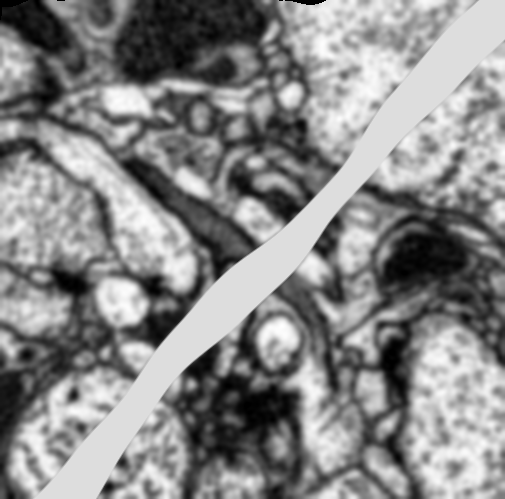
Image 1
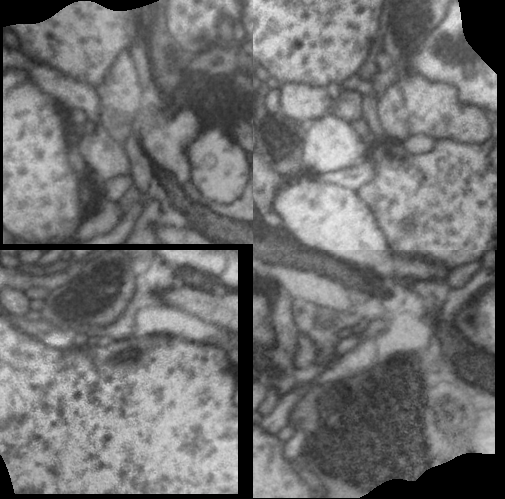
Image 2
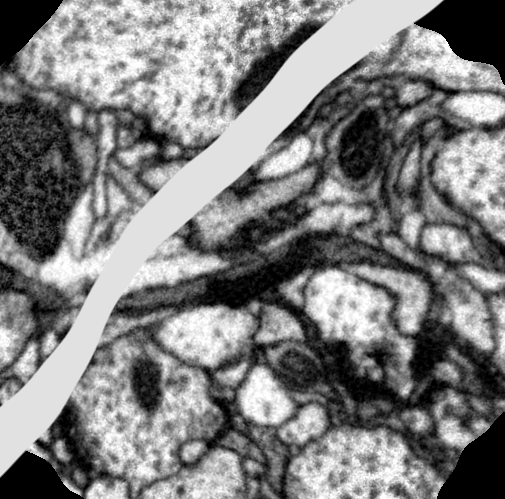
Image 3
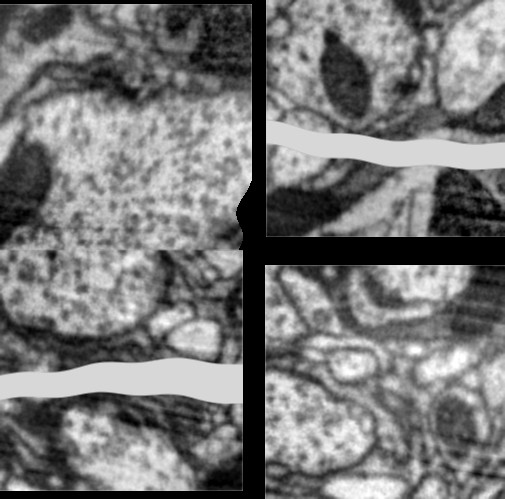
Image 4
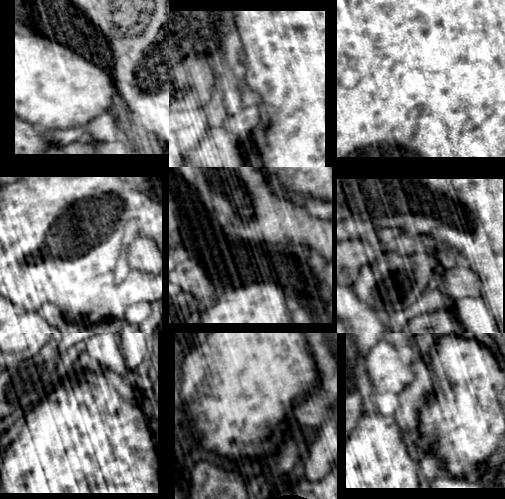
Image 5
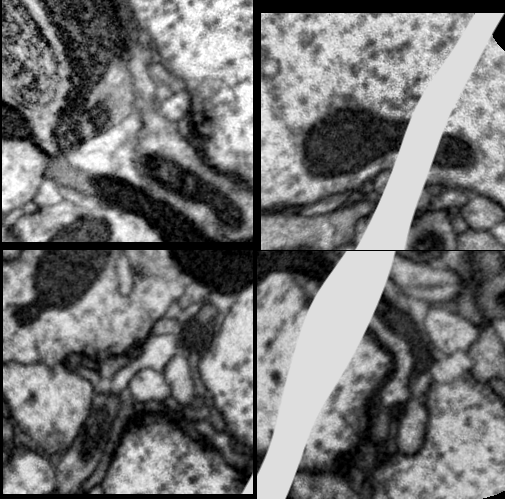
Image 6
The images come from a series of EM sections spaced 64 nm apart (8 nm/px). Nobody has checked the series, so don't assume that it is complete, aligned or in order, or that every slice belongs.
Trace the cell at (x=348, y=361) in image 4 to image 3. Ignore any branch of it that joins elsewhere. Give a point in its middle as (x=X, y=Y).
(x=451, y=244)

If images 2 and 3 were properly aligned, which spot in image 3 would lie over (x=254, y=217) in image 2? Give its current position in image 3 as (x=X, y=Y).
(x=274, y=291)

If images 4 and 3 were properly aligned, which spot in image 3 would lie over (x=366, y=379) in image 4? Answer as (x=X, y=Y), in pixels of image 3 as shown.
(x=436, y=216)

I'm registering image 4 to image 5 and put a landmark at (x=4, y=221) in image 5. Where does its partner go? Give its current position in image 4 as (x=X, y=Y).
(x=375, y=8)

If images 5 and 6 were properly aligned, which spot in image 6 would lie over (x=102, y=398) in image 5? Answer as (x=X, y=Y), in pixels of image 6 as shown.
(x=165, y=430)

